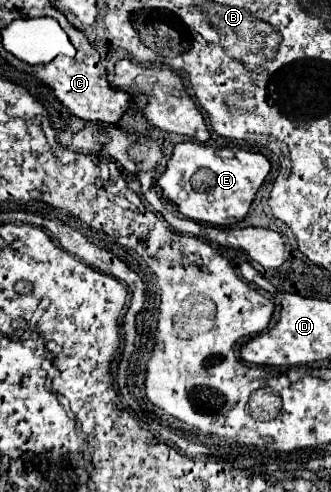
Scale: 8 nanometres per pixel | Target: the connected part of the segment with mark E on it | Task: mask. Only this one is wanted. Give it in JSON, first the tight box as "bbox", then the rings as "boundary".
{"bbox":[158,140,270,226],"boundary":[[[192,140],[174,146],[172,158],[166,164],[164,174],[158,178],[158,186],[162,188],[164,198],[172,200],[182,216],[214,226],[234,226],[246,218],[258,188],[270,172],[270,162],[260,152],[248,152],[236,146],[224,148],[232,149],[234,154],[222,158],[212,146]]]}

